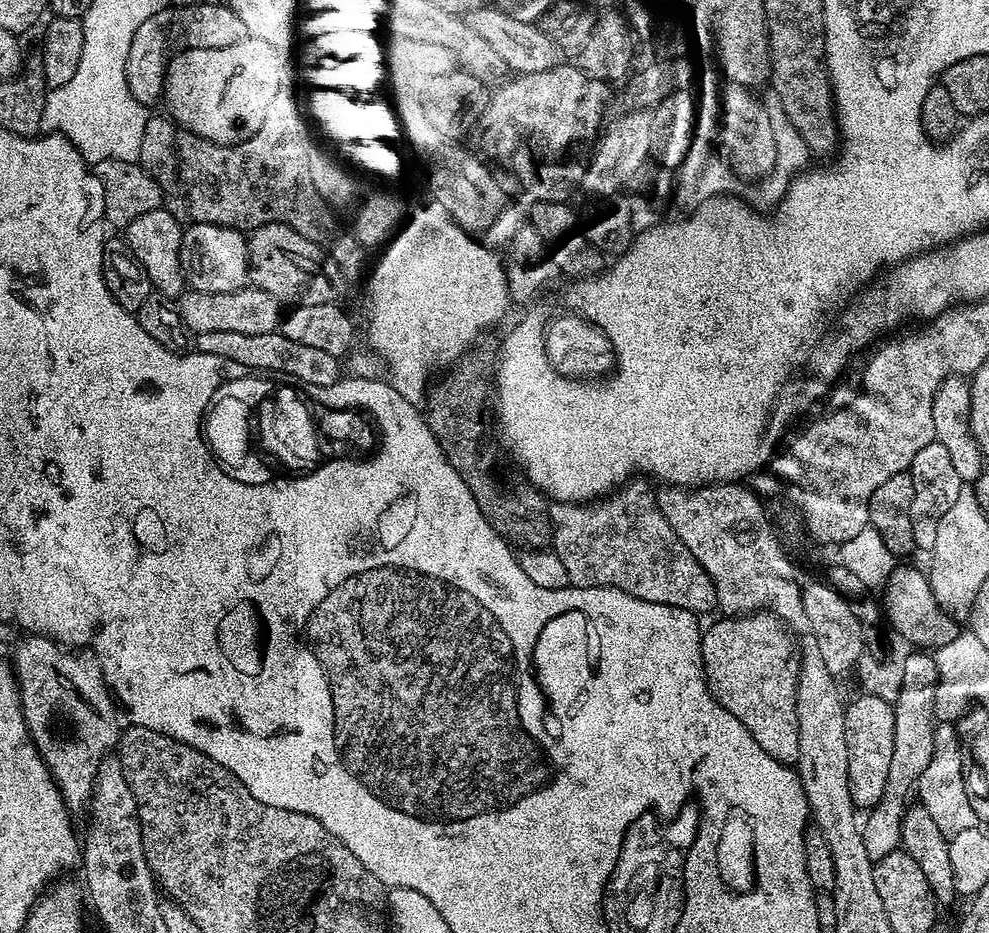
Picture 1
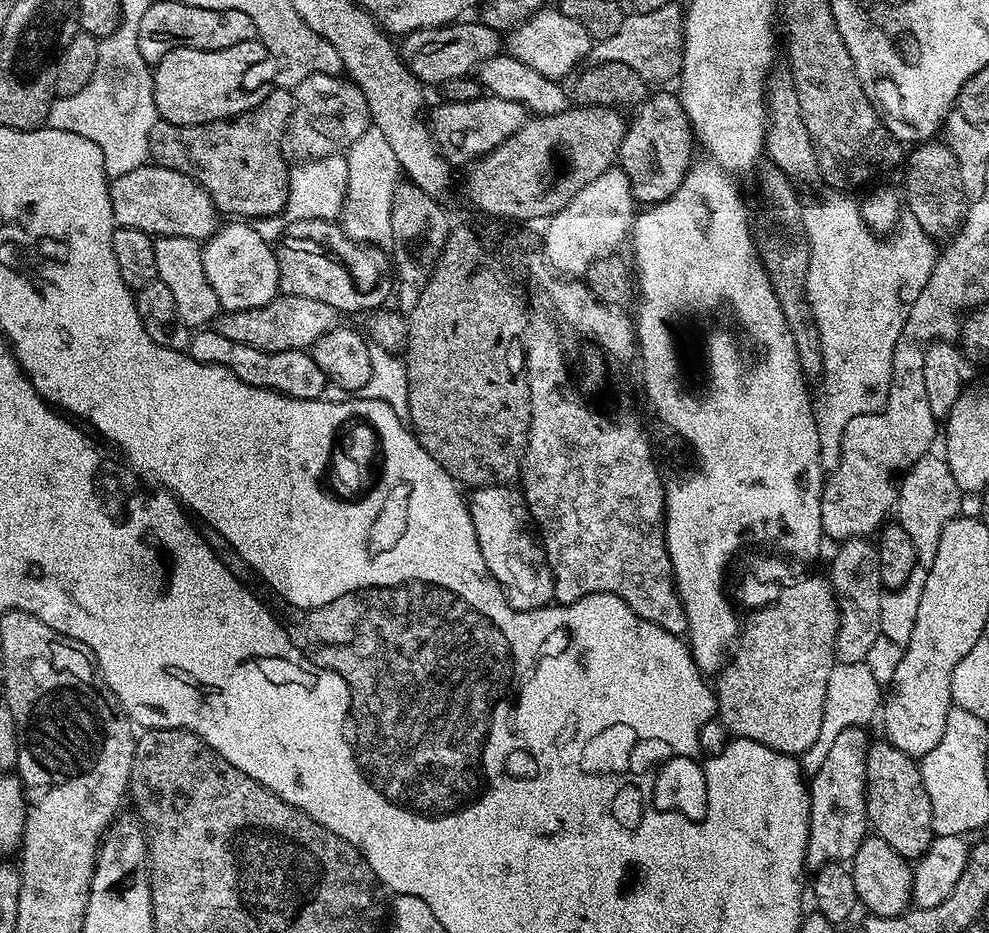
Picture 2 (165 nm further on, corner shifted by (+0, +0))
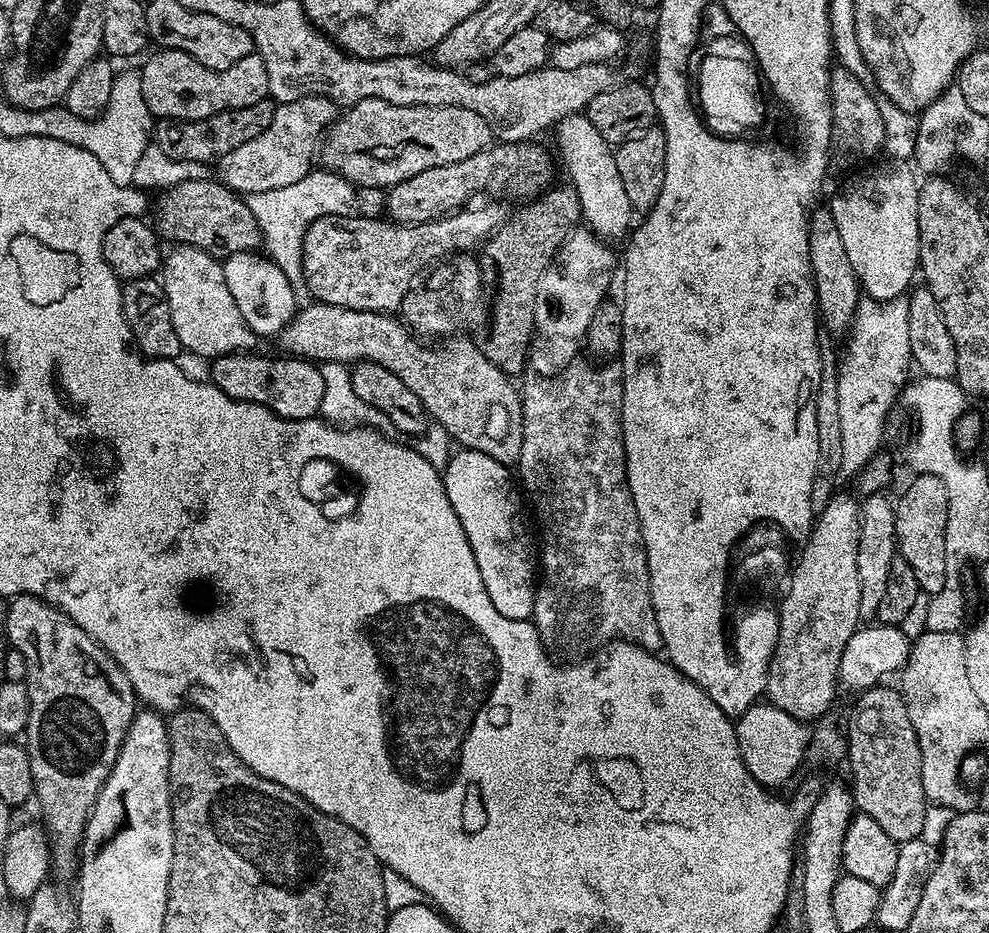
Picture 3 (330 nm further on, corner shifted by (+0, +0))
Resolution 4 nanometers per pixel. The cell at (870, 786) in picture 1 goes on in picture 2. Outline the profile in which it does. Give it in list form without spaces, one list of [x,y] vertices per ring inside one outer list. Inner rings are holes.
[[[863,727],[848,728],[834,739],[823,765],[810,776],[812,817],[808,838],[807,867],[819,870],[825,864],[851,861],[858,846],[869,835],[868,783],[866,782],[866,758],[870,737]]]

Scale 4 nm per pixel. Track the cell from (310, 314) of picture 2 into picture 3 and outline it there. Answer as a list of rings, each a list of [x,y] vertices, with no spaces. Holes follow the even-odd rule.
[[[311,303],[305,308],[303,305],[292,317],[292,321],[280,331],[278,343],[285,348],[281,348],[285,353],[313,362],[335,362],[345,366],[364,360],[377,363],[396,374],[418,396],[427,415],[444,427],[461,449],[469,448],[475,452],[490,454],[490,458],[505,466],[515,465],[519,461],[522,450],[521,423],[515,418],[510,424],[507,420],[507,415],[515,404],[512,390],[504,383],[504,378],[496,372],[496,368],[481,360],[480,355],[476,355],[468,344],[460,344],[454,350],[441,353],[427,352],[427,349],[421,351],[416,347],[416,343],[413,343],[409,325],[399,324],[395,315],[370,310],[350,310],[333,304]]]

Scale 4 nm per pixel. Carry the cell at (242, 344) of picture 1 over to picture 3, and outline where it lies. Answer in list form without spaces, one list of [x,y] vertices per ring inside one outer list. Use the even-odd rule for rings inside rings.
[[[246,351],[215,357],[211,361],[211,383],[222,390],[222,394],[242,402],[266,406],[284,420],[310,420],[319,413],[324,383],[320,369],[313,361],[289,358],[284,354],[273,360],[268,356],[252,355],[256,354]]]

